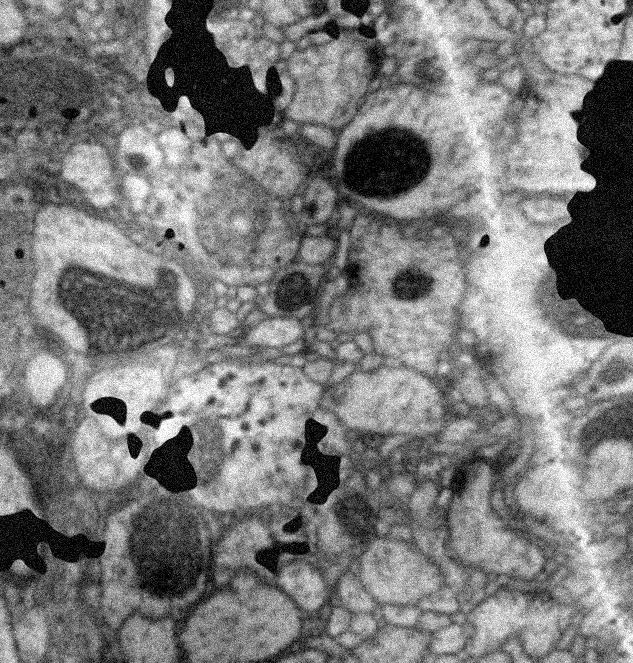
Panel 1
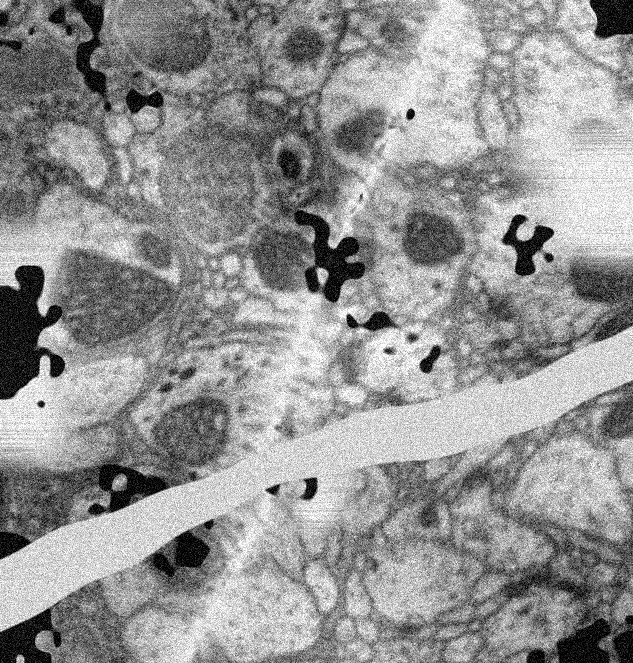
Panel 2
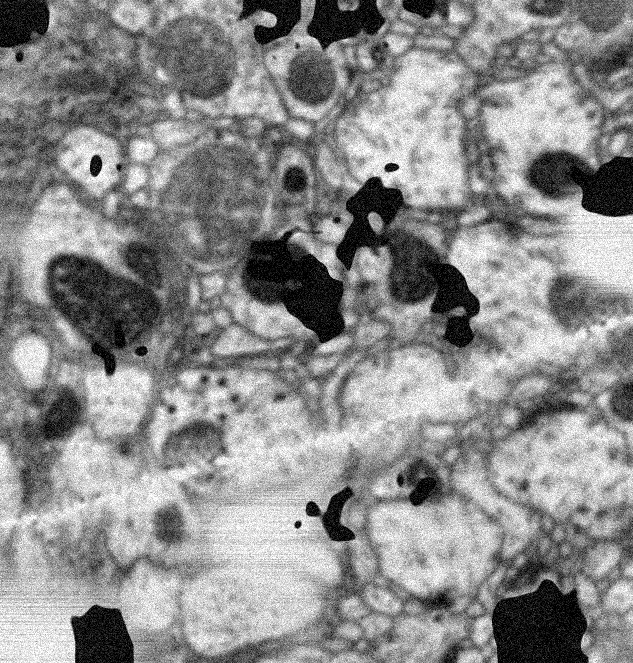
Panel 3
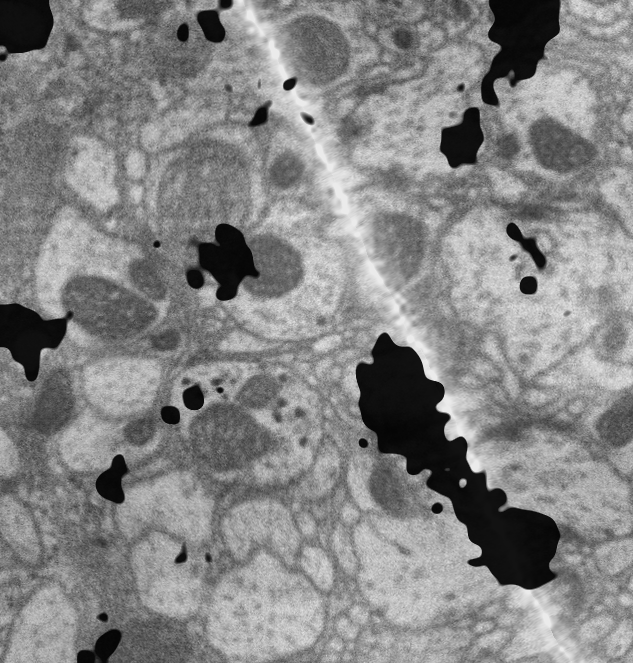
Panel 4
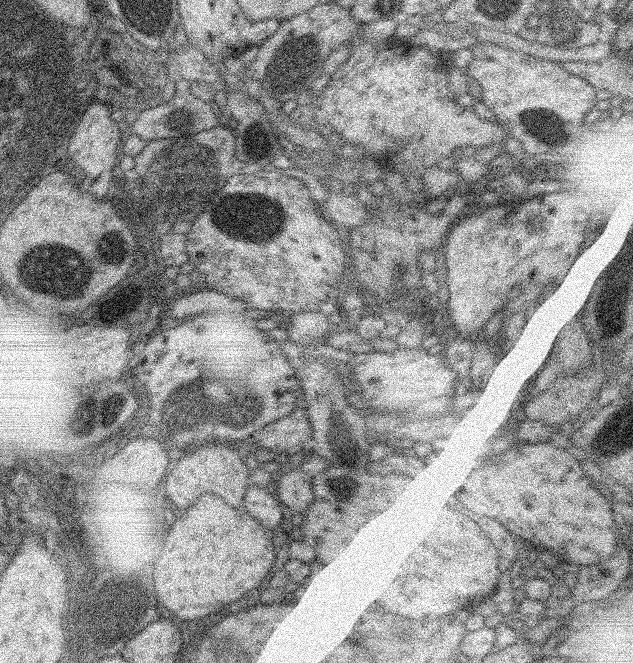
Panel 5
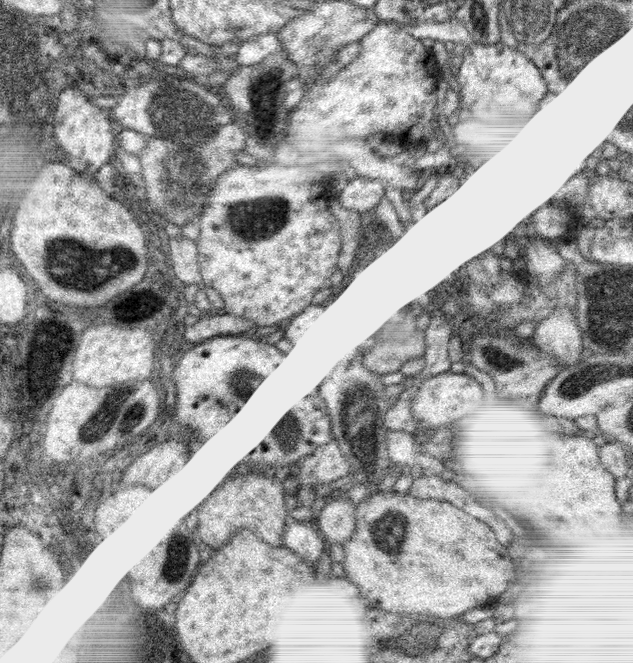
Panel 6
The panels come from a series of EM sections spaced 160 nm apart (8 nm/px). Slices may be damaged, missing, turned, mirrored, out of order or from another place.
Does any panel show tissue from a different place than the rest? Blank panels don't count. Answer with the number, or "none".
none

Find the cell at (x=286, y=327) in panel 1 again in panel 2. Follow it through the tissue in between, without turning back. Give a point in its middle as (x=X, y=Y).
(x=253, y=312)

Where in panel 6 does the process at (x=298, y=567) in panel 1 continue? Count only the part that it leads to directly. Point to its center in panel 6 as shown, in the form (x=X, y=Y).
(x=301, y=538)

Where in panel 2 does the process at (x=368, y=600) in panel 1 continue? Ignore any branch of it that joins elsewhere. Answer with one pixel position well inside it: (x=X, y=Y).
(x=356, y=603)

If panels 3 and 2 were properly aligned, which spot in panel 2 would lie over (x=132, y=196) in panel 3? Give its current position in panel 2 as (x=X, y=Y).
(x=130, y=182)

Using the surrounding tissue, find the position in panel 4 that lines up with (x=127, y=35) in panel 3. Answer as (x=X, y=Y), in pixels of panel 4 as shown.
(x=106, y=35)

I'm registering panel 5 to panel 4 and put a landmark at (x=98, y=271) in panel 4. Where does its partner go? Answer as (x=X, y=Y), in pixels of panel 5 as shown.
(x=58, y=244)

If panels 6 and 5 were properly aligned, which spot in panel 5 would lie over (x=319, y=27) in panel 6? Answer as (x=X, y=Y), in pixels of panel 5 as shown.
(x=289, y=40)

